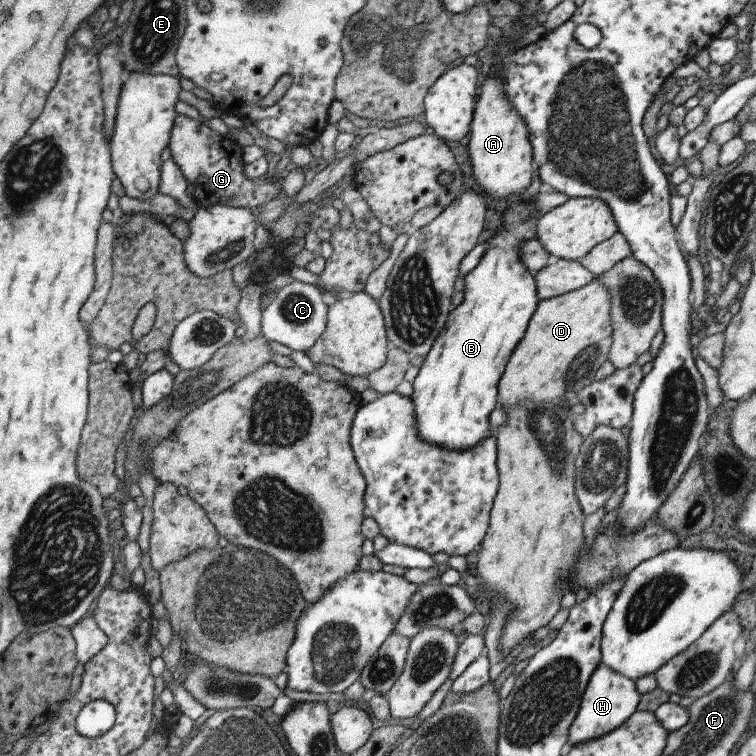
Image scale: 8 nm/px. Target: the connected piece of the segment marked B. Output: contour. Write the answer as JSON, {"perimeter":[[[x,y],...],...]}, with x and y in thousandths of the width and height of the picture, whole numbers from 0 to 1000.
{"perimeter":[[[681,258],[671,262],[671,271],[664,279],[661,296],[643,317],[642,332],[631,351],[612,364],[612,394],[589,422],[585,438],[571,452],[567,466],[561,471],[548,503],[545,504],[544,532],[550,550],[553,581],[577,587],[590,594],[606,597],[623,593],[652,573],[644,563],[644,548],[655,540],[657,532],[657,503],[689,450],[698,423],[710,405],[709,376],[704,361],[688,340],[688,325],[696,317],[708,315],[706,296],[712,283],[698,265],[684,265]]]}

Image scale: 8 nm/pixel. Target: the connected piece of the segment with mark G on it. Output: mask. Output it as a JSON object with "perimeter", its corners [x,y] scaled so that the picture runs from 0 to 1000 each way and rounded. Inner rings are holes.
{"perimeter":[[[231,152],[230,163],[224,175],[222,193],[226,202],[226,210],[237,221],[239,230],[245,234],[247,243],[255,243],[261,250],[259,261],[255,267],[261,272],[272,274],[279,271],[300,271],[304,274],[337,274],[345,269],[356,266],[372,254],[373,242],[366,239],[366,233],[361,233],[360,222],[337,237],[327,237],[321,231],[320,198],[311,187],[306,185],[303,180],[290,179],[286,173],[276,171],[272,163],[253,159],[242,152]]]}

